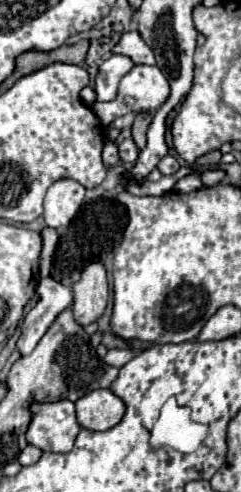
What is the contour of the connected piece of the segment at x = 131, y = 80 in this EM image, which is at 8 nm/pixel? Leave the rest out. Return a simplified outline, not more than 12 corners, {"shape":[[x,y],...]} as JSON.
{"shape":[[135,66],[111,102],[91,108],[109,126],[129,112],[157,110],[169,82],[157,66]]}

